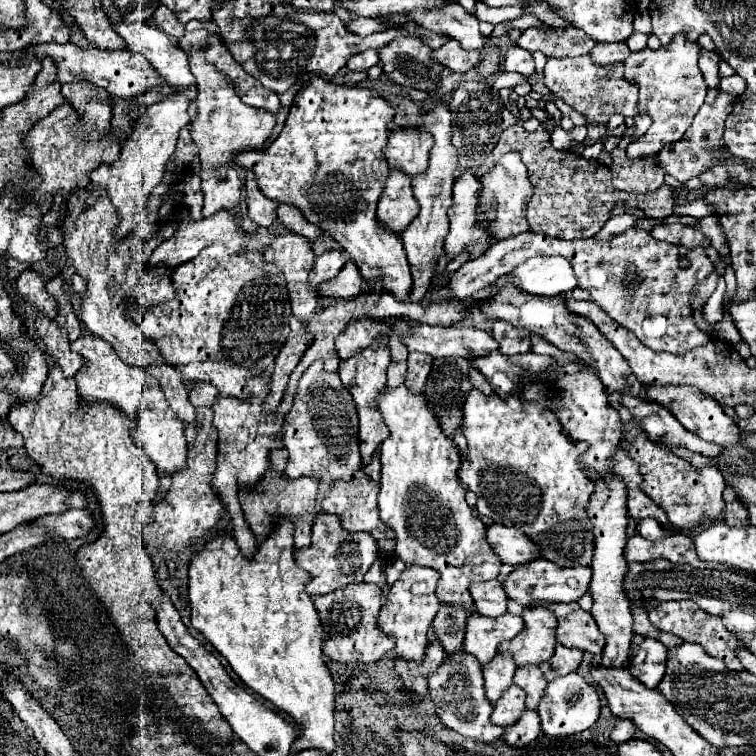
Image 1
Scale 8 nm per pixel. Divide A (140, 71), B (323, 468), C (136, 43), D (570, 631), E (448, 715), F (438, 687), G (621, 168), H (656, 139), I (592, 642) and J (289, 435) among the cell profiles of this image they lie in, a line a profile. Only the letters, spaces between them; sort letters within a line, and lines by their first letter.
A
B J
C
D I
E F
G
H

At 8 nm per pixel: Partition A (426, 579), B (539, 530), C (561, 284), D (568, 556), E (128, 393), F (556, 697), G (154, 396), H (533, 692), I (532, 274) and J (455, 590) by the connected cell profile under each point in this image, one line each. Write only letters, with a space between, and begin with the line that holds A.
A
B D
C I
E
F
G
H
J

